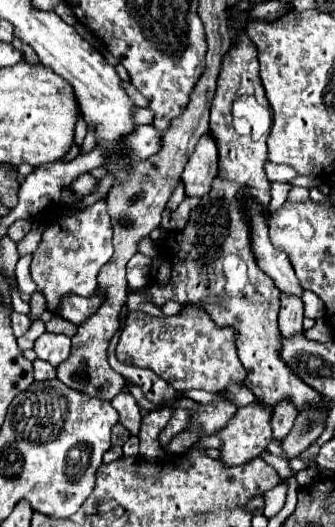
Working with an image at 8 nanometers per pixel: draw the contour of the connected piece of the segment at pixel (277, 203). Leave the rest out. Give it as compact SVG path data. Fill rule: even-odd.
M273 183L271 185L271 205L269 205L269 213L281 209L281 205L287 199L289 189L291 189L291 185L283 185L283 183Z

